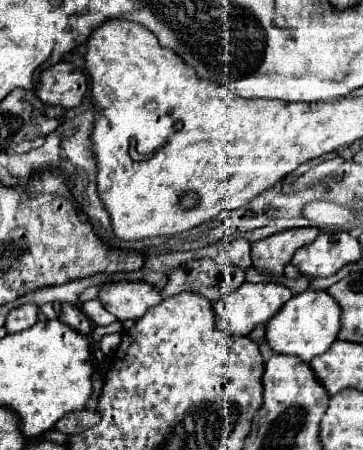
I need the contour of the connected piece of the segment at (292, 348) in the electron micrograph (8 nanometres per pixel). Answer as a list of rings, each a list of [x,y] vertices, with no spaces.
[[[305,290],[293,296],[281,310],[267,322],[265,326],[265,340],[275,354],[289,354],[299,356],[305,364],[309,364],[315,356],[329,350],[335,342],[335,336],[341,326],[341,310],[339,304],[325,294],[323,290]]]

